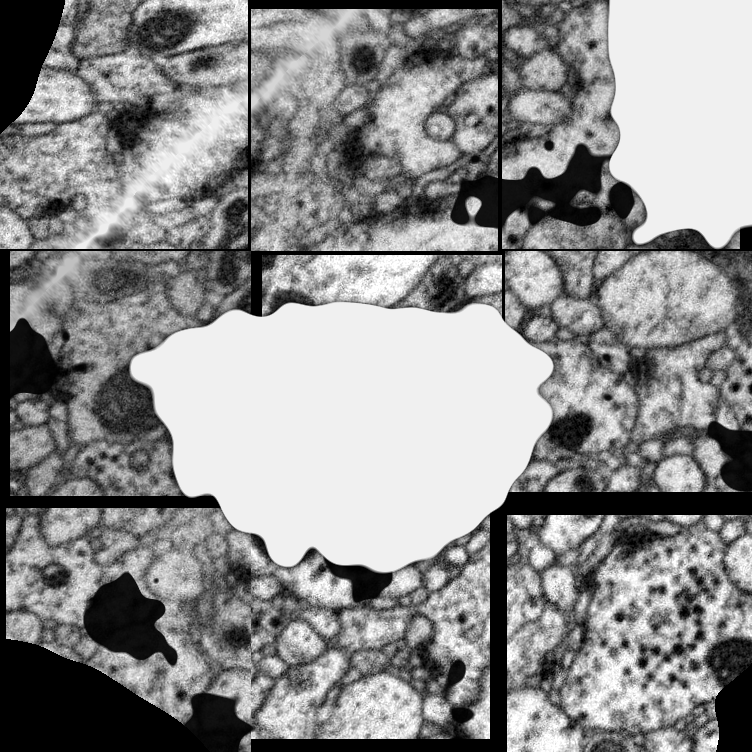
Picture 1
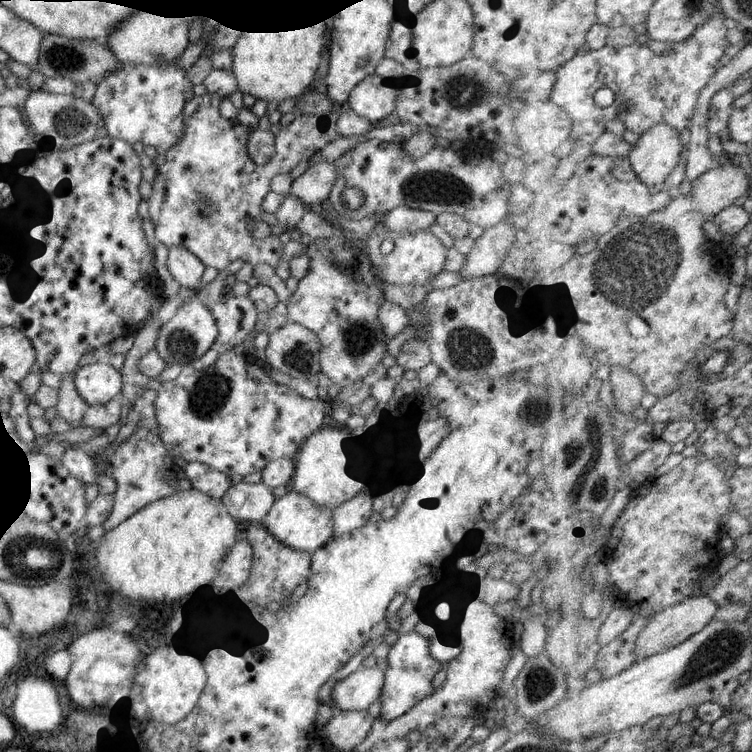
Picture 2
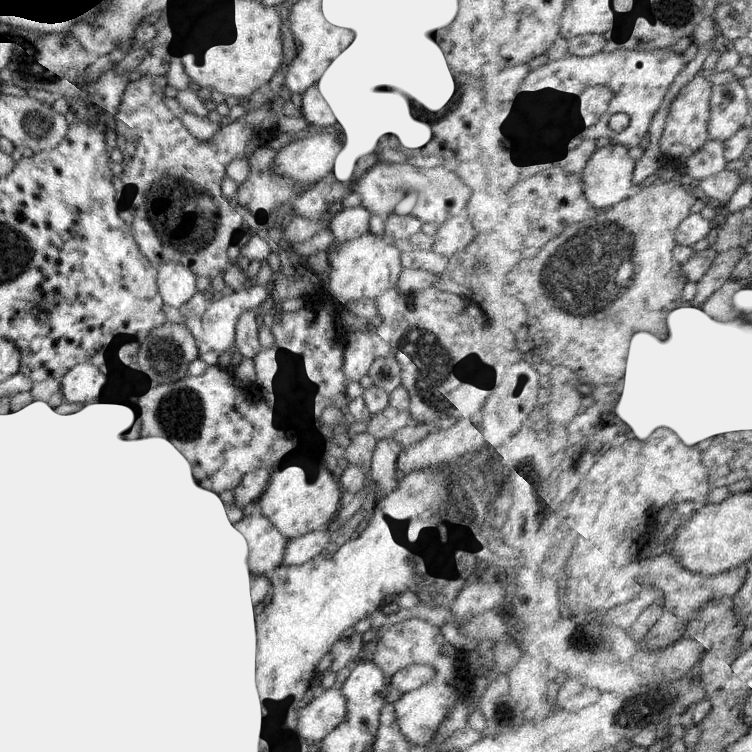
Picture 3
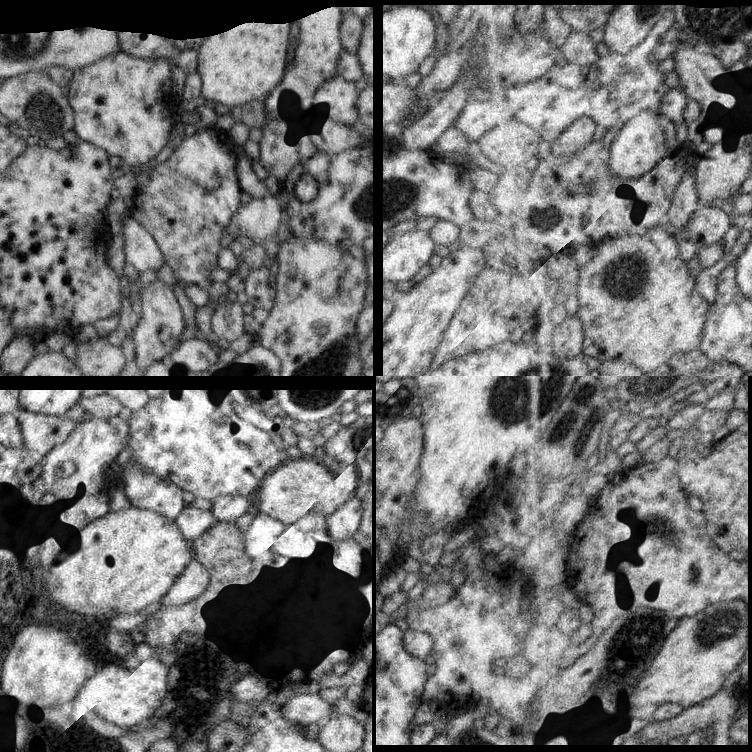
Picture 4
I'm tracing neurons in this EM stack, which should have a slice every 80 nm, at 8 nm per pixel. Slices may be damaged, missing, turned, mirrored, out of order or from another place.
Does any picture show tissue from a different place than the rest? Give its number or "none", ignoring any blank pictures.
none

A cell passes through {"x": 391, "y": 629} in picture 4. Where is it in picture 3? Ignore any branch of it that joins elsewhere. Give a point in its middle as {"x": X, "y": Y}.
{"x": 345, "y": 748}

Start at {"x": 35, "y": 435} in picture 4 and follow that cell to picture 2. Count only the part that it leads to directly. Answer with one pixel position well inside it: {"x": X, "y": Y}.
{"x": 70, "y": 405}

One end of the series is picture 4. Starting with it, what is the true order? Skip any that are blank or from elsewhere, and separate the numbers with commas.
4, 1, 2, 3

